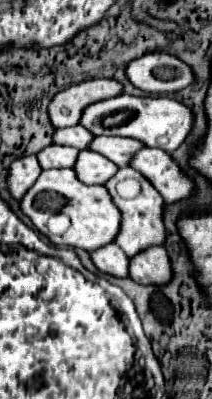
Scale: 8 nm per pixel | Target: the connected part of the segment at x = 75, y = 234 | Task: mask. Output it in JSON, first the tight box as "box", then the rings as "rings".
{"box":[20,169,122,251],"rings":[[[48,169],[42,171],[34,187],[22,197],[20,209],[32,219],[38,231],[46,235],[46,223],[54,213],[66,213],[72,219],[70,229],[64,235],[56,235],[50,239],[58,247],[80,247],[86,251],[100,249],[102,245],[114,243],[114,237],[118,237],[118,229],[122,227],[122,213],[114,205],[110,193],[104,189],[104,185],[86,185],[82,183],[74,169]]]}

